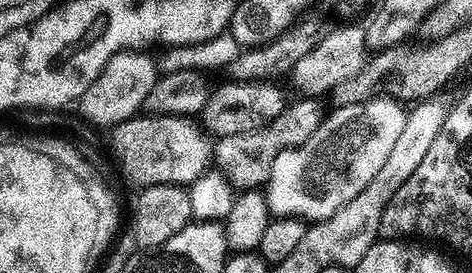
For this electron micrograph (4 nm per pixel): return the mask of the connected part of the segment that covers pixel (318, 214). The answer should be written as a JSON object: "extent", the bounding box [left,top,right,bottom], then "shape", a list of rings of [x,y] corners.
{"extent":[264,96,408,222],"shape":[[[382,96],[352,106],[335,107],[333,111],[322,119],[308,142],[284,150],[272,162],[272,174],[264,186],[271,217],[313,222],[336,214],[344,202],[352,202],[380,174],[408,115],[399,101]]]}

